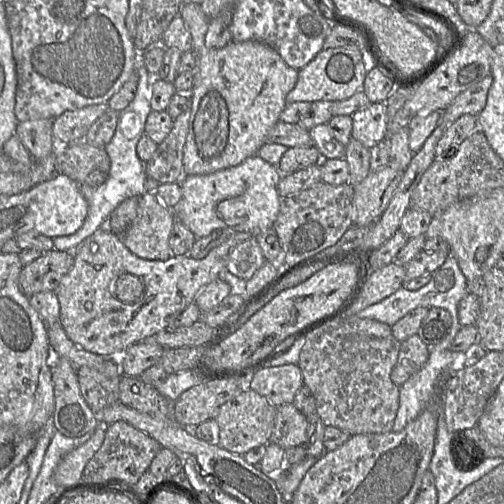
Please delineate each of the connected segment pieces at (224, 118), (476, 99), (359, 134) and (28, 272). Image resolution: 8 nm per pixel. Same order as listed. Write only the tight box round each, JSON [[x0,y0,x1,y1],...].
[[179,3,298,176],[441,75,492,124],[351,102,387,148],[19,249,73,298]]

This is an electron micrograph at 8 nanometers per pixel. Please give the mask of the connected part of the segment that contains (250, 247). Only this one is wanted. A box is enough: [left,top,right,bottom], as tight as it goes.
[226,237,266,280]

